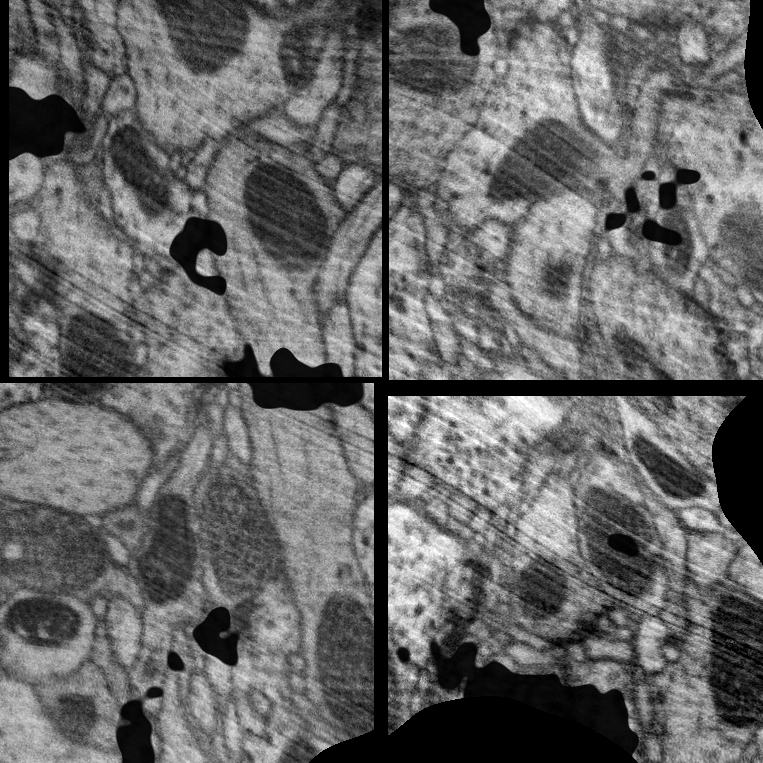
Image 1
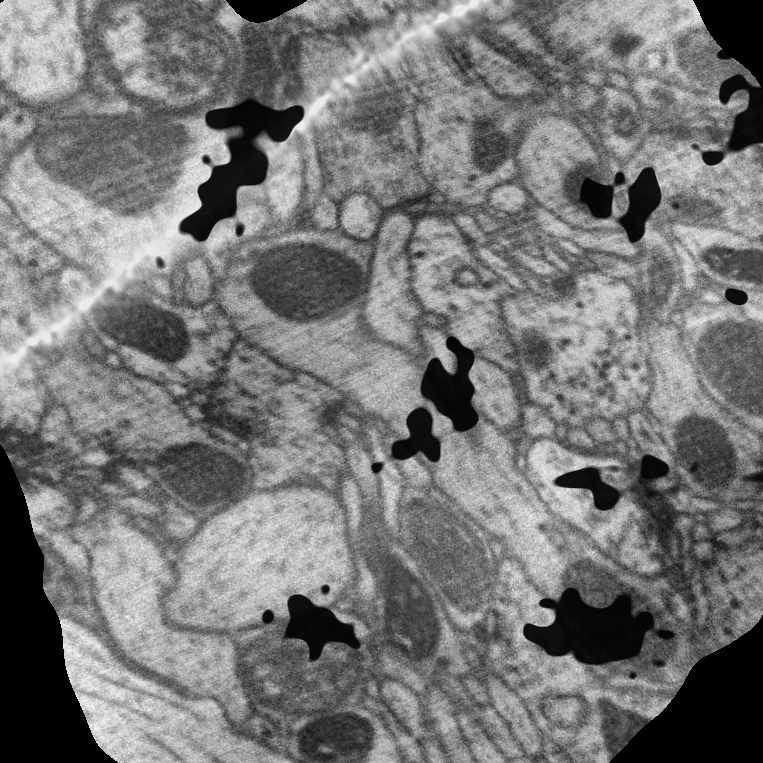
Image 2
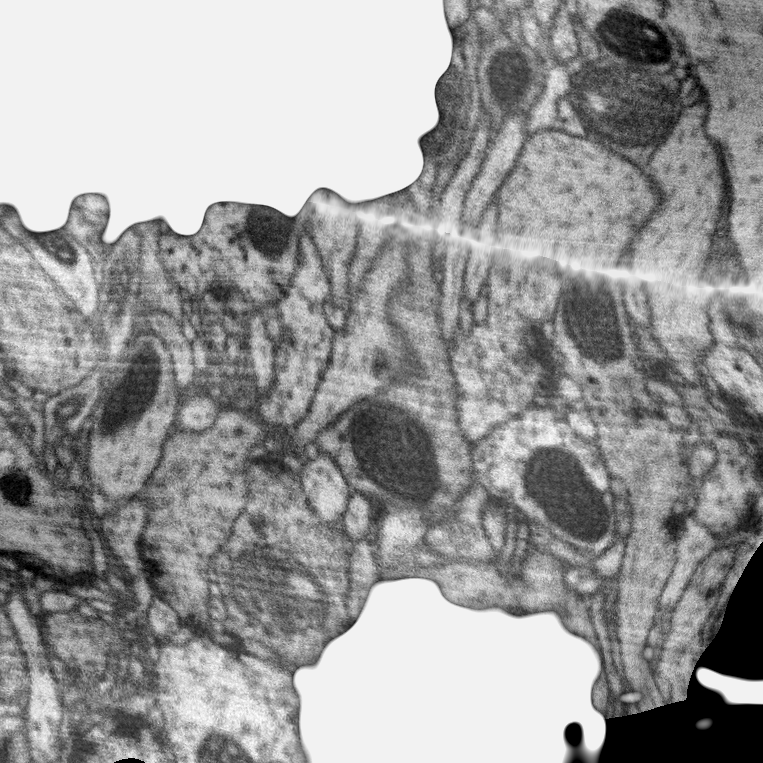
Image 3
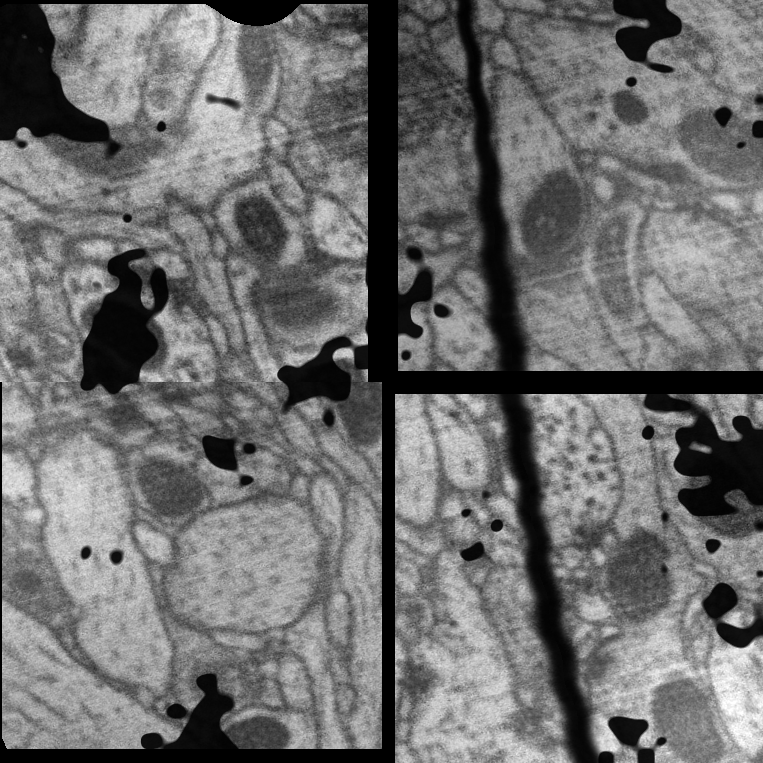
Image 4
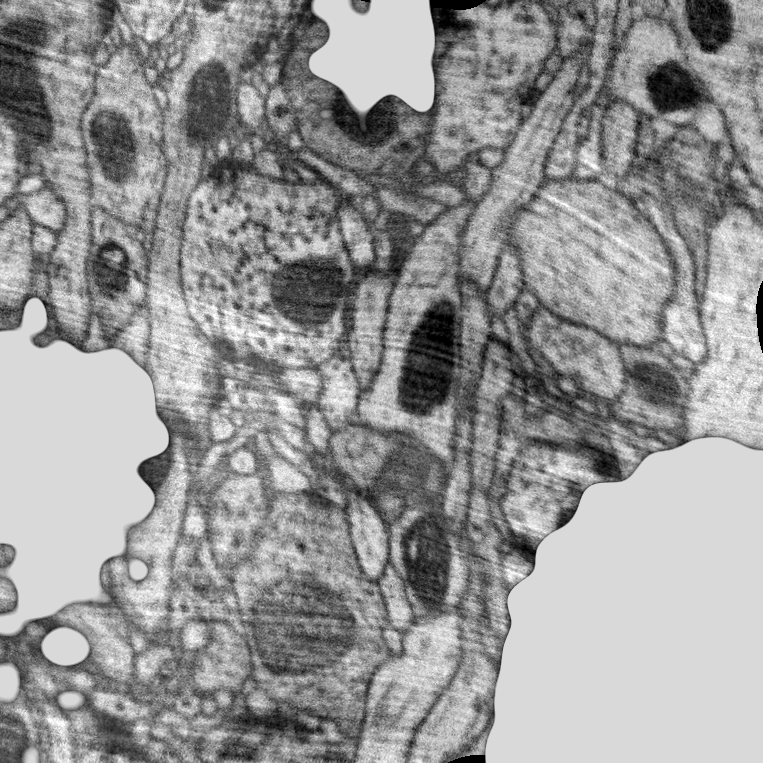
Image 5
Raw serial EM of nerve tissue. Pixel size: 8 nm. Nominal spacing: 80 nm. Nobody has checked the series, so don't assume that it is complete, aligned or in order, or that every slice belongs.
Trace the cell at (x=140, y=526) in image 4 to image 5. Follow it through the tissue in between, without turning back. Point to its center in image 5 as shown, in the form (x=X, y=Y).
(x=684, y=334)

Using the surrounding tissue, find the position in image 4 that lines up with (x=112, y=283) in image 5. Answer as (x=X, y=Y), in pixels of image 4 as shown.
(x=672, y=354)

